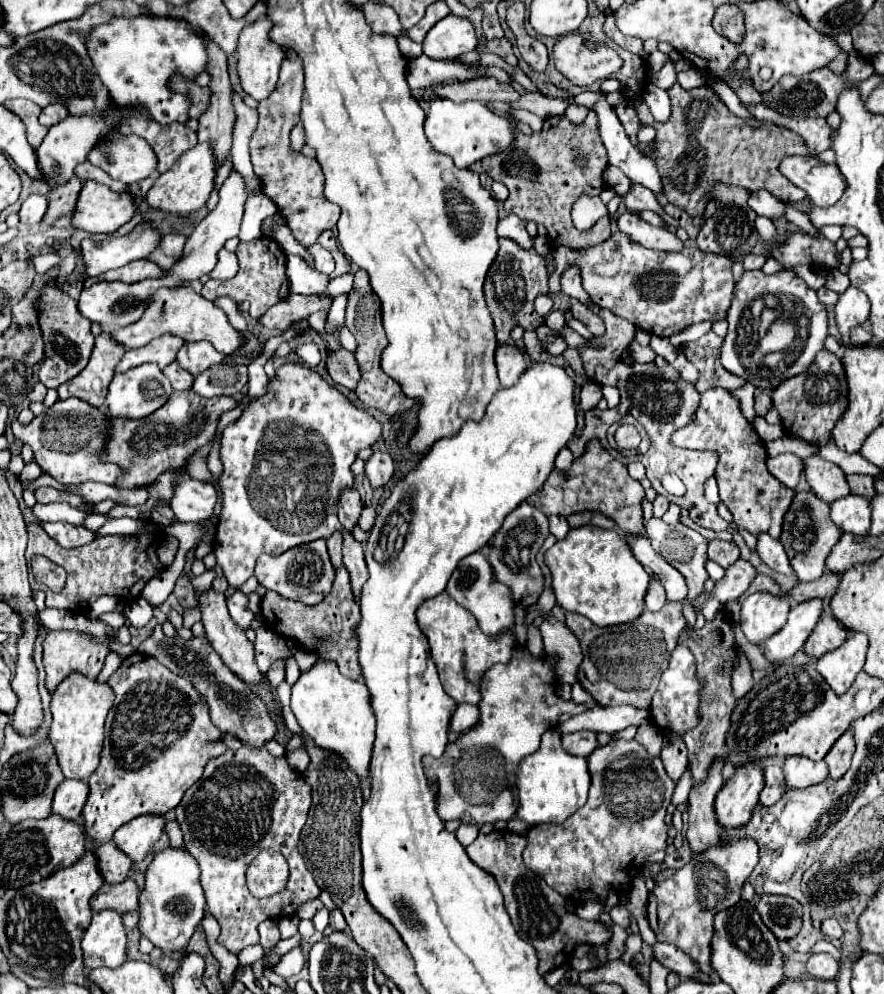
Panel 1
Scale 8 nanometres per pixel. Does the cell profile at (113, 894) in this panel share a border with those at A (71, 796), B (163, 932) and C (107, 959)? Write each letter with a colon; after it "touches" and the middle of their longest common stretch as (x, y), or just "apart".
A: apart
B: touches (137, 899)
C: touches (109, 909)

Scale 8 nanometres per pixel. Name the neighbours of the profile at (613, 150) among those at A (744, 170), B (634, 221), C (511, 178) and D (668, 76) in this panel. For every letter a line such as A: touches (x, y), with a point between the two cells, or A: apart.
A: touches (656, 167)
B: apart
C: touches (600, 136)
D: apart

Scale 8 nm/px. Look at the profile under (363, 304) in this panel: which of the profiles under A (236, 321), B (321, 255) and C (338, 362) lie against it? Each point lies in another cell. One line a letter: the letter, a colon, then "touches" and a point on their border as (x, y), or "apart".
A: apart
B: apart
C: touches (359, 370)

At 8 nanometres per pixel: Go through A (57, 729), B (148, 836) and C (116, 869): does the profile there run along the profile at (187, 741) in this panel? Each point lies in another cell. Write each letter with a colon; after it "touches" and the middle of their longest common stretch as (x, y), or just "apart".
A: touches (104, 729)
B: touches (133, 819)
C: touches (103, 844)

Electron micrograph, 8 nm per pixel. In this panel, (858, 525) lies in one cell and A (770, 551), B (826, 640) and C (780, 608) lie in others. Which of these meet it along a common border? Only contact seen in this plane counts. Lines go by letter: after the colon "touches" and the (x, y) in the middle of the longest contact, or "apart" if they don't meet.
A: apart
B: apart
C: apart

